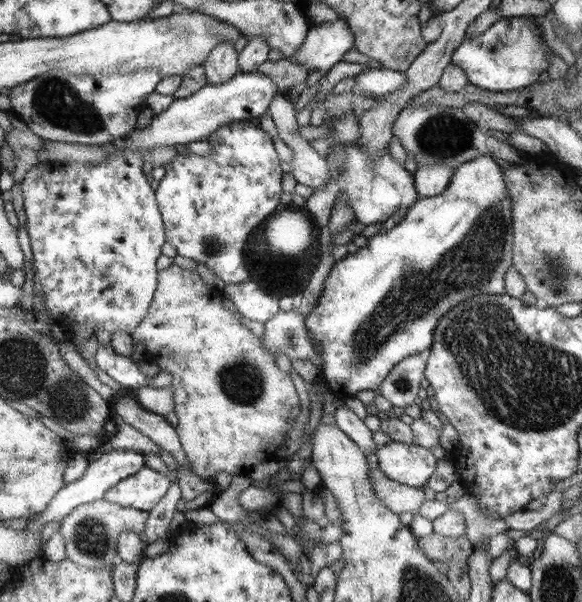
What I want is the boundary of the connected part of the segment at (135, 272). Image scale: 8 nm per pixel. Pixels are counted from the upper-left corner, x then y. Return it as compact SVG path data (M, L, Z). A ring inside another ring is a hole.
M240 71L230 81L223 83L222 85L210 85L206 84L202 89L199 89L194 95L185 97L184 99L174 99L170 106L162 113L153 115L153 121L149 122L149 125L145 128L135 129L133 134L129 134L125 138L121 138L124 141L124 145L120 149L113 147L113 152L110 157L106 157L105 161L99 163L79 163L77 162L39 162L39 165L34 165L27 175L22 179L20 184L21 191L23 193L23 199L25 199L25 213L27 216L26 230L30 237L30 244L33 253L33 269L35 269L35 276L32 281L32 292L36 294L38 291L42 291L43 305L47 308L47 311L53 315L54 319L61 323L62 327L71 334L79 327L83 329L93 330L97 333L103 329L107 332L123 332L127 334L133 334L135 329L143 320L146 319L147 309L150 309L150 305L153 303L155 287L158 287L157 283L157 267L155 267L155 261L157 257L161 255L161 245L165 243L165 221L161 219L161 209L157 207L157 201L155 201L155 191L153 187L149 187L149 181L145 179L143 175L143 160L142 155L148 152L151 148L168 145L175 146L177 143L193 143L193 141L207 141L207 138L211 134L218 132L219 128L242 120L259 119L264 116L269 109L271 100L277 95L277 85L261 72L243 72Z

